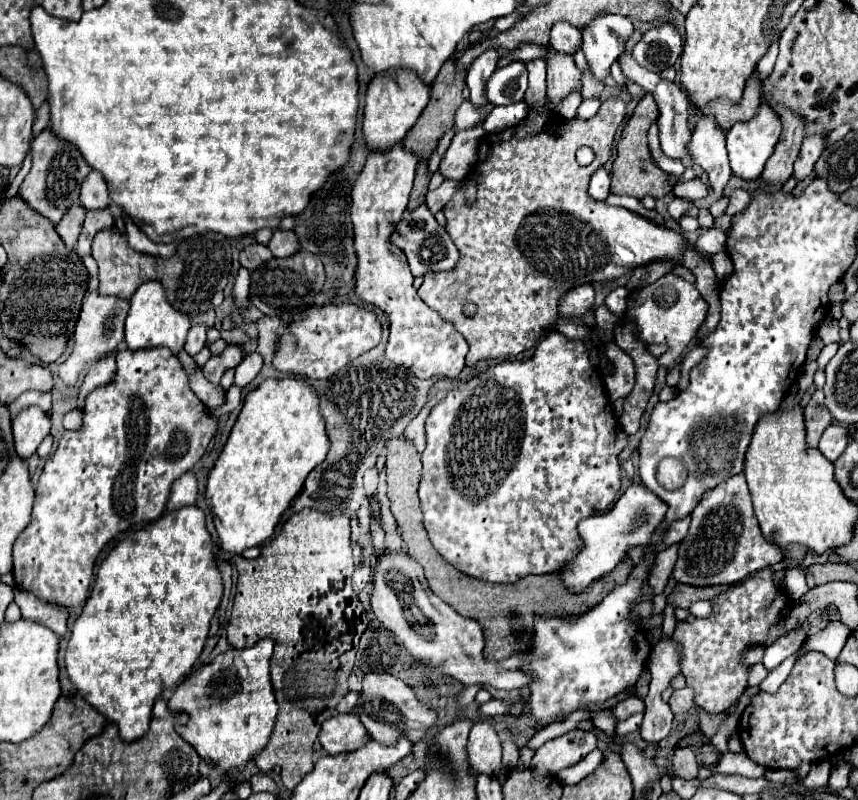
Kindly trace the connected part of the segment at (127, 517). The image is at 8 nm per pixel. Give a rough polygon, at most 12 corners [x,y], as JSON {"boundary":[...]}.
{"boundary":[[116,353],[14,545],[78,607],[104,545],[166,509],[218,431],[178,357]]}

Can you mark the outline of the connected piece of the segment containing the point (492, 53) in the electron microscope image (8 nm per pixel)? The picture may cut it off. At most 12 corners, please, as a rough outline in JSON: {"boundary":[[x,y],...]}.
{"boundary":[[486,49],[468,69],[466,85],[476,107],[486,105],[484,85],[498,67],[498,51]]}

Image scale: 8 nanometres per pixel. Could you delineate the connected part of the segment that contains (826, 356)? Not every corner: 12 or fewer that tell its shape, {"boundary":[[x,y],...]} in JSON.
{"boundary":[[840,343],[824,345],[818,367],[824,369],[826,363],[836,355]]}

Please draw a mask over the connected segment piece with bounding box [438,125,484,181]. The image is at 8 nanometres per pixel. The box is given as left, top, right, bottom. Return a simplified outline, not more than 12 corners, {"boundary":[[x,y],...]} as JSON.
{"boundary":[[482,125],[456,131],[440,161],[444,179],[462,181],[476,163]]}

